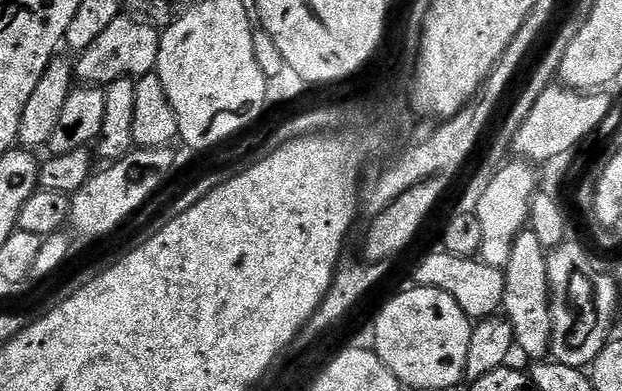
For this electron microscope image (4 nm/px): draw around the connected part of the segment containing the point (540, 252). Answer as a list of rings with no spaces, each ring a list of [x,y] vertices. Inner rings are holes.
[[[532,228],[522,230],[511,248],[511,260],[503,267],[505,271],[504,317],[508,318],[513,329],[513,340],[518,351],[522,350],[532,360],[541,360],[549,354],[553,308],[549,297],[549,277],[547,247],[539,244]]]

